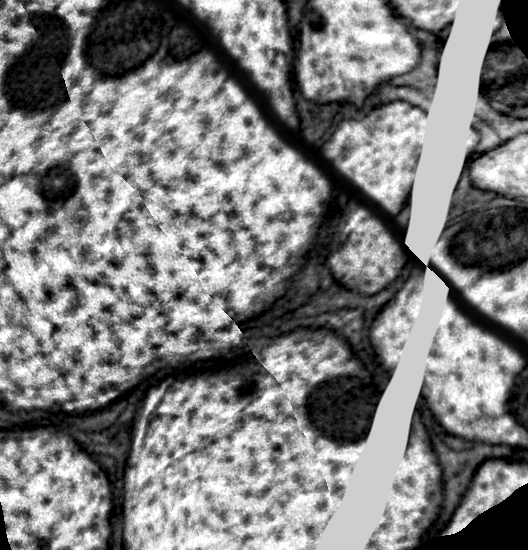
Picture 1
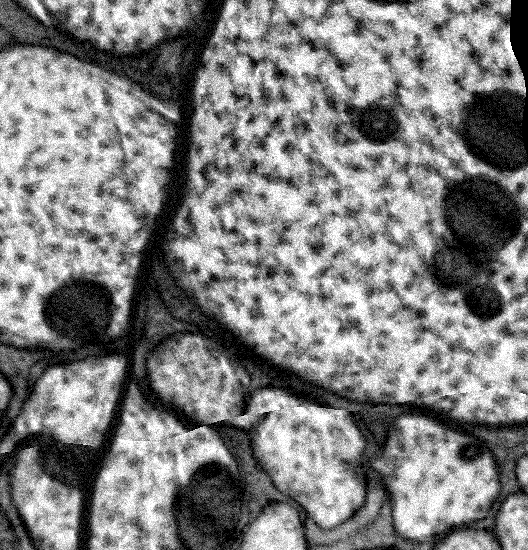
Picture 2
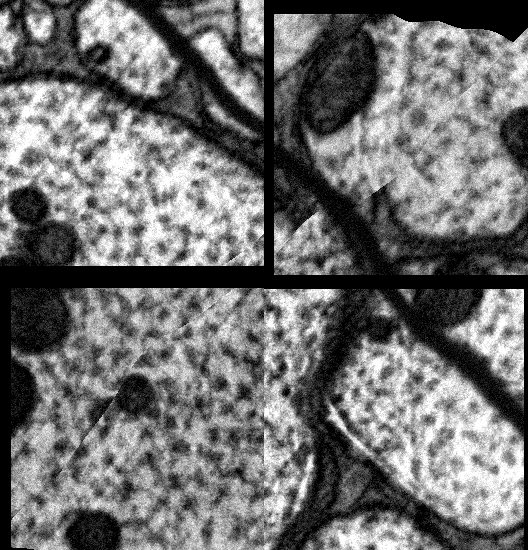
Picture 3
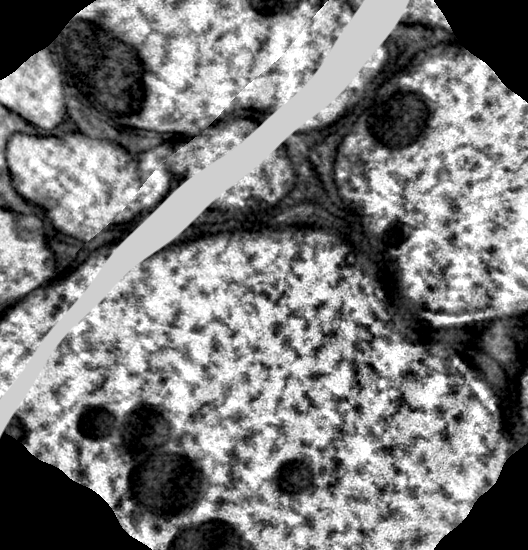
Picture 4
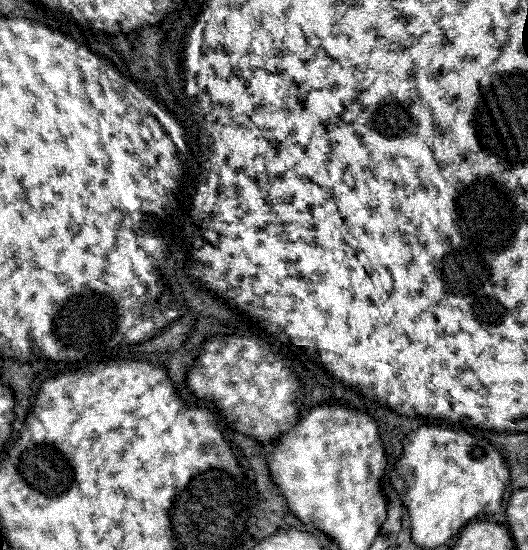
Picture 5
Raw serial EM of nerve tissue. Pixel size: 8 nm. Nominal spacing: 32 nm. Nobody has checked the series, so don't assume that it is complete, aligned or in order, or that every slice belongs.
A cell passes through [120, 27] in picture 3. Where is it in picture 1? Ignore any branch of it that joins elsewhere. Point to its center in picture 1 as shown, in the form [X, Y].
[349, 38]

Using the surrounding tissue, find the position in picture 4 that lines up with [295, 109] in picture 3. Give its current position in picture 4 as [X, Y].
[101, 116]

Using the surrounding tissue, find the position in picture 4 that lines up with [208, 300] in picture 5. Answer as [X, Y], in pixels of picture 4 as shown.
[304, 218]

